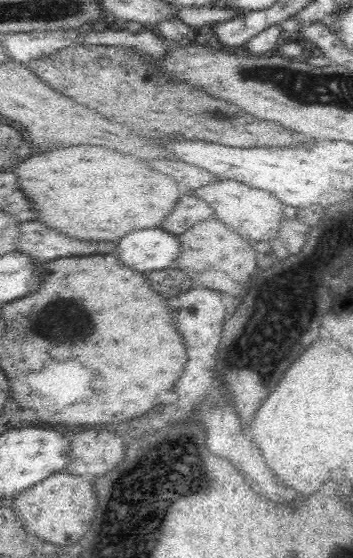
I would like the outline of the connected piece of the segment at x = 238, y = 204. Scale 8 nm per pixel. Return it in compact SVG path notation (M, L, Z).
M217 181L205 187L199 187L193 191L193 195L203 199L209 207L213 207L215 217L229 225L233 231L241 233L241 237L251 237L251 239L276 239L277 235L271 235L273 231L279 229L279 221L283 217L281 213L281 203L273 199L271 193L259 191L253 187L247 187L237 181Z

